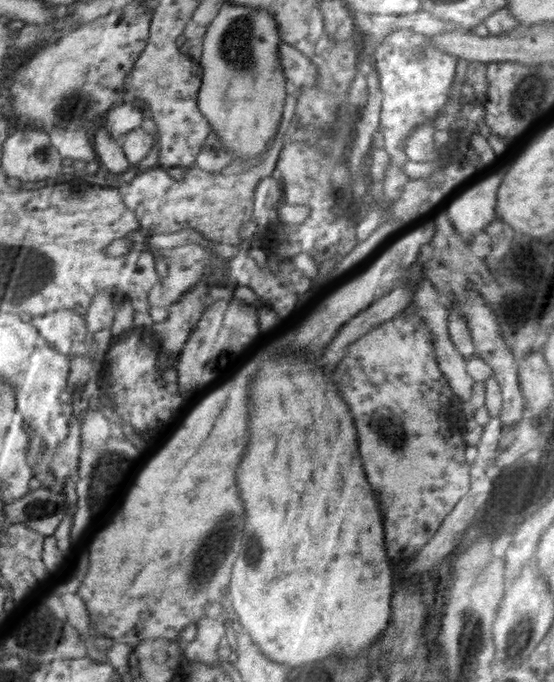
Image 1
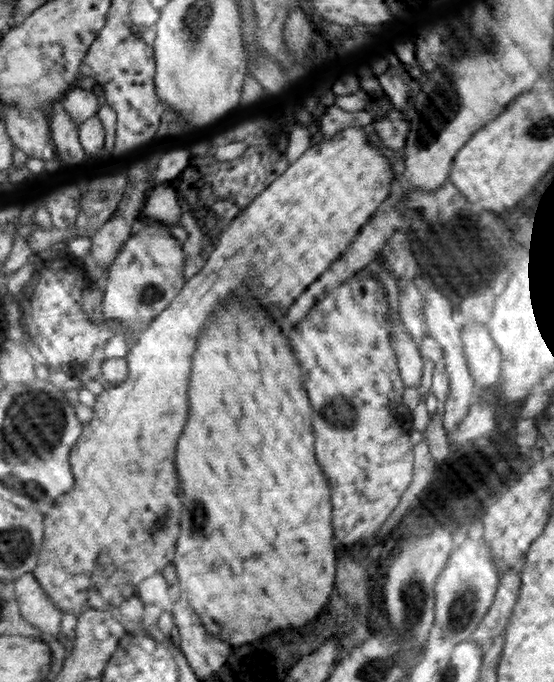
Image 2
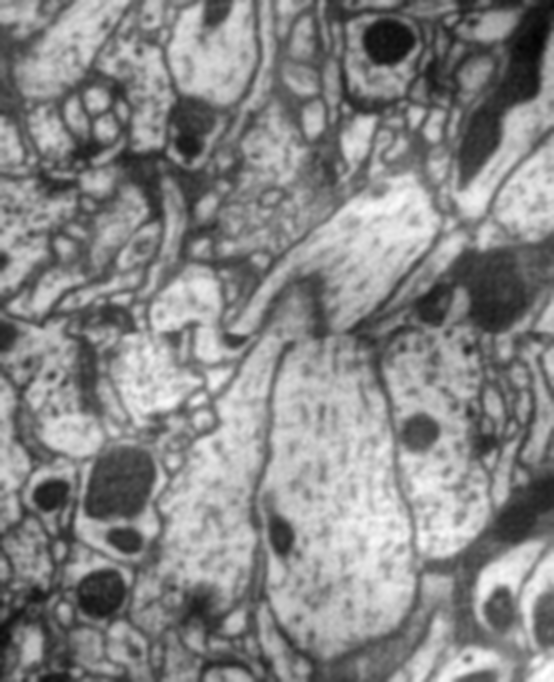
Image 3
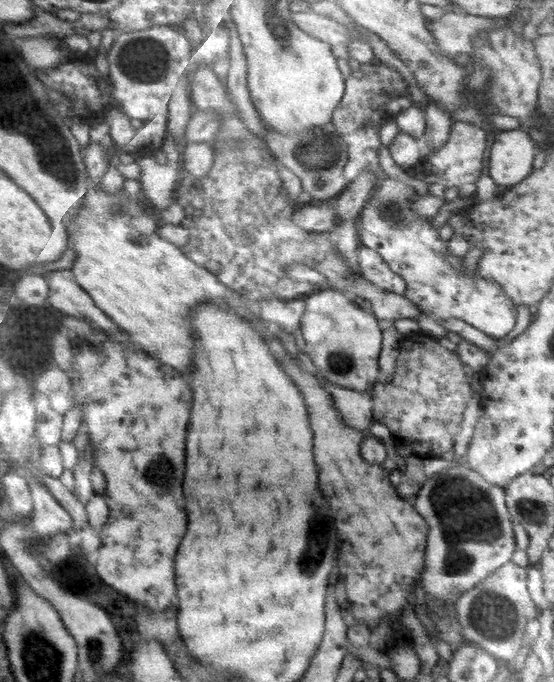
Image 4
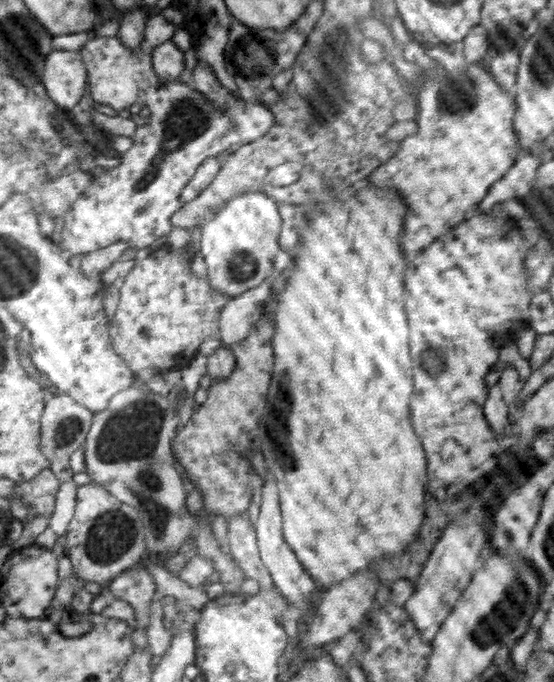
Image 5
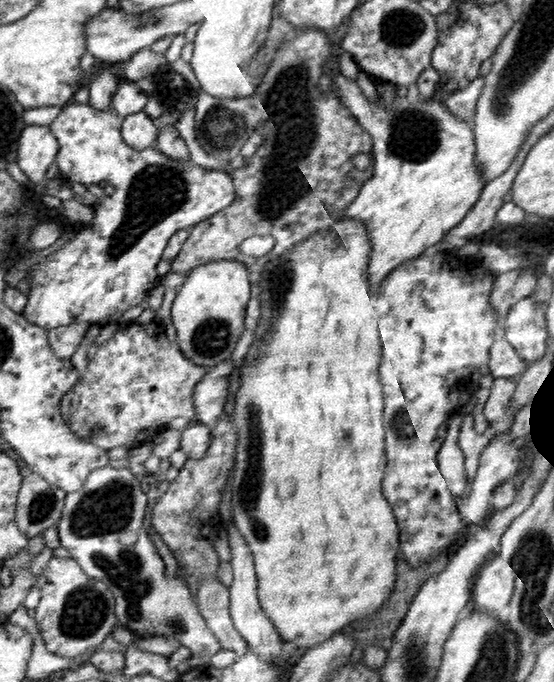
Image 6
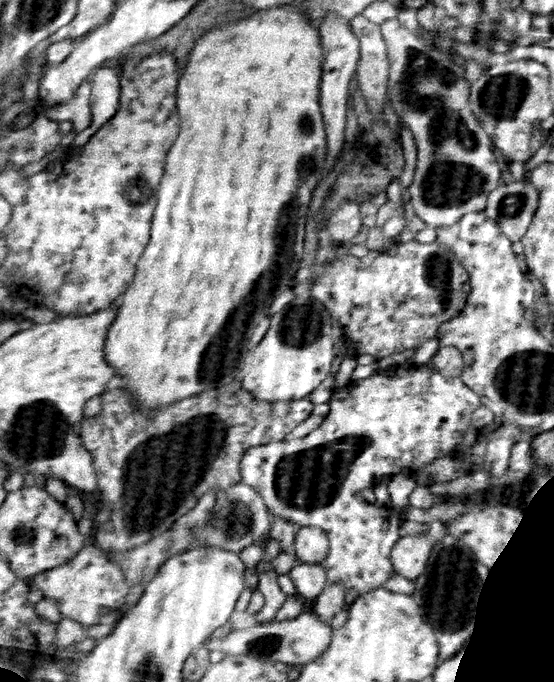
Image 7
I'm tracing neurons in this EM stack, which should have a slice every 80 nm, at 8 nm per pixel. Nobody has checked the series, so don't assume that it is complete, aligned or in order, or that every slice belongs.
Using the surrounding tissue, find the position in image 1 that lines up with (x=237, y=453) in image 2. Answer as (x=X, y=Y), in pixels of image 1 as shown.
(x=287, y=471)

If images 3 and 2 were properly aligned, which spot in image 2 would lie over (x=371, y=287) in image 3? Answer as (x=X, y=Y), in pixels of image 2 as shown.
(x=328, y=238)

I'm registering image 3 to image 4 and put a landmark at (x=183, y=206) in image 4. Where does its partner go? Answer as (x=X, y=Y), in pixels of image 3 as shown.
(x=333, y=161)

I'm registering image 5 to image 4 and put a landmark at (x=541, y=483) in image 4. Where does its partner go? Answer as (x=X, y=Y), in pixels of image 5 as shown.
(x=54, y=405)

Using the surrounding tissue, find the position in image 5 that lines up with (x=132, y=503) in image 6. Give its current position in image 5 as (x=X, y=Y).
(x=159, y=429)

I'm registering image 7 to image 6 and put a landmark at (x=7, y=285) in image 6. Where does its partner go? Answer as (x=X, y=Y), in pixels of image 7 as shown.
(x=480, y=430)

